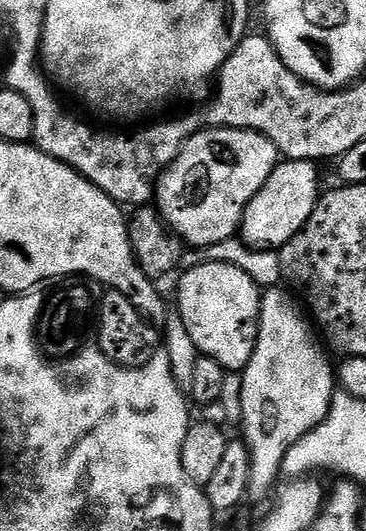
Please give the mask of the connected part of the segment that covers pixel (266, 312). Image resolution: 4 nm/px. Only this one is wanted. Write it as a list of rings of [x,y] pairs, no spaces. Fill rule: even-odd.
[[[267,288],[262,291],[259,299],[255,341],[251,347],[251,359],[247,361],[241,371],[243,383],[239,386],[239,406],[243,409],[241,438],[247,443],[247,452],[251,457],[247,493],[251,496],[256,494],[259,498],[265,497],[267,493],[268,497],[276,489],[281,478],[285,452],[292,443],[308,434],[323,419],[331,407],[331,399],[337,393],[336,373],[333,371],[333,366],[327,363],[326,356],[323,355],[324,347],[317,341],[312,323],[305,317],[304,311],[297,305],[296,299],[286,289],[283,289],[284,291],[279,289]]]

